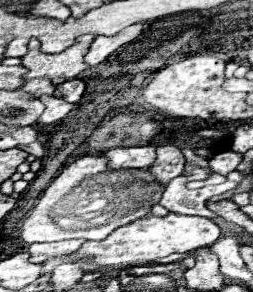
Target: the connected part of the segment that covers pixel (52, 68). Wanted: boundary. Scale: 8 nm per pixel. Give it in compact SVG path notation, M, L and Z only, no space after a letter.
M88 33L84 37L78 37L74 45L60 53L44 53L40 49L38 39L30 39L28 53L22 57L22 65L28 67L26 79L34 77L50 77L54 85L60 85L72 77L78 77L88 65L84 63L84 55L88 53L92 41L96 35Z

